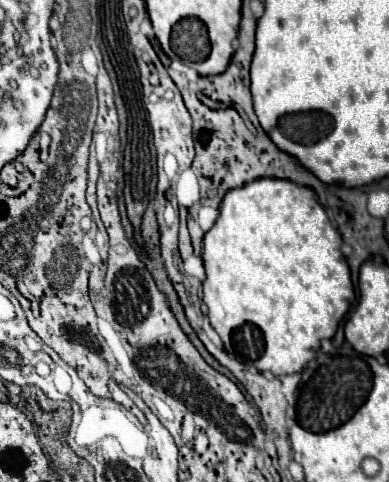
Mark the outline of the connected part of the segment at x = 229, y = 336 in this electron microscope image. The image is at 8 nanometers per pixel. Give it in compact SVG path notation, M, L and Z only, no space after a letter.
M257 178L241 188L233 188L225 194L223 202L221 202L221 214L215 222L215 226L205 234L203 238L203 262L205 262L205 270L207 270L207 278L203 282L203 300L209 308L209 318L211 318L211 326L217 330L217 334L223 340L223 346L227 352L235 352L235 356L239 360L243 360L245 364L253 364L259 372L273 372L275 376L283 376L283 374L295 374L301 372L305 368L305 364L309 360L315 358L315 352L321 346L321 340L325 338L333 338L339 322L343 320L343 316L349 312L351 302L355 300L355 290L353 290L353 282L351 282L351 270L347 266L345 256L341 254L341 234L337 232L337 228L331 224L325 208L317 202L313 188L305 188L299 186L291 180L273 180L273 178Z

